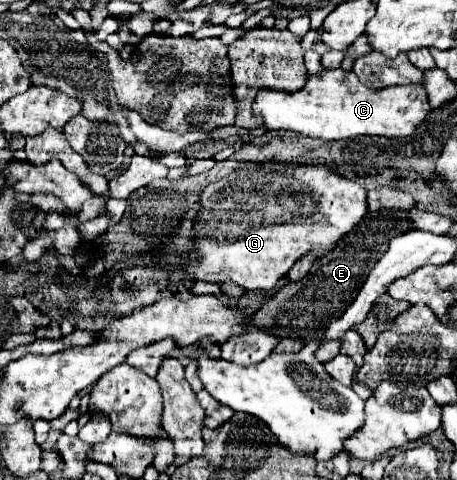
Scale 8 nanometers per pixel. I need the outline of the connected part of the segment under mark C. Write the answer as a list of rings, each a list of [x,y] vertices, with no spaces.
[[[323,69],[317,75],[309,75],[303,89],[295,93],[259,89],[253,101],[253,113],[263,117],[263,125],[271,131],[291,129],[301,135],[319,137],[325,141],[347,139],[359,135],[385,135],[407,137],[429,113],[427,93],[421,85],[397,85],[385,89],[369,89],[353,71]]]

